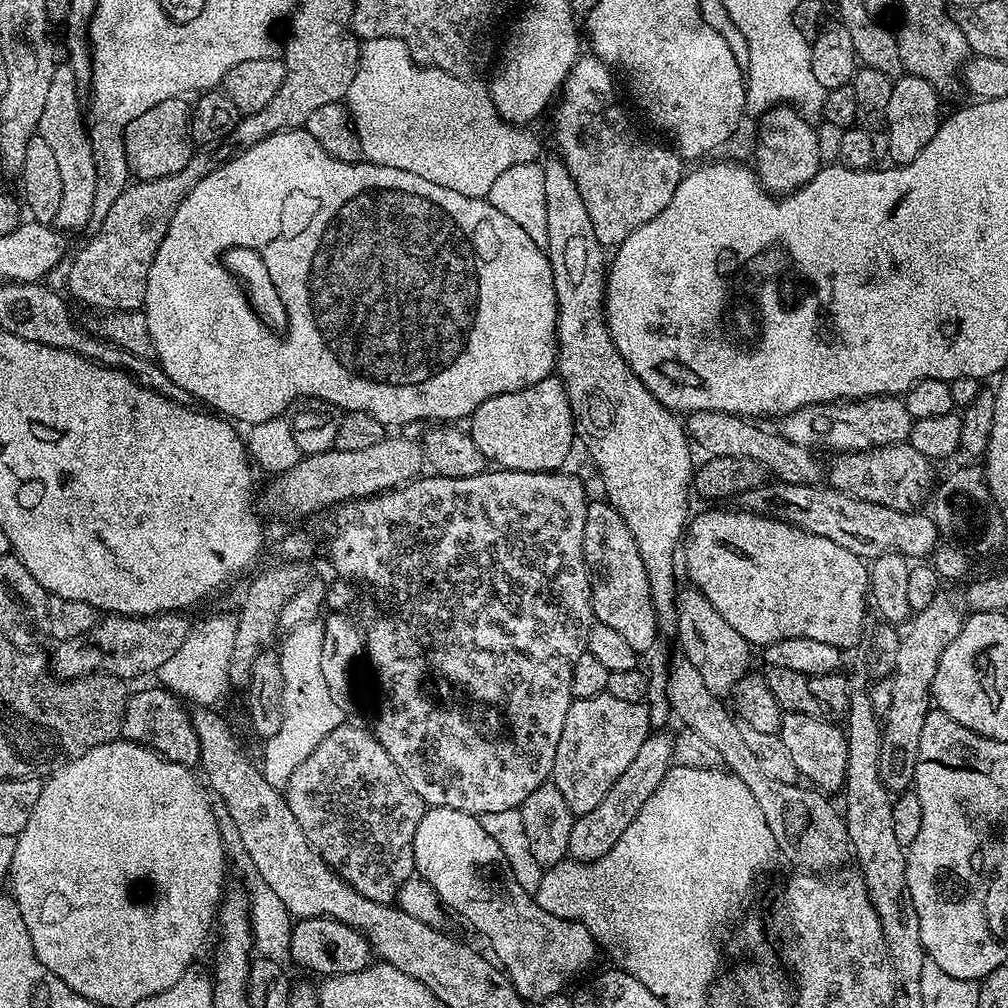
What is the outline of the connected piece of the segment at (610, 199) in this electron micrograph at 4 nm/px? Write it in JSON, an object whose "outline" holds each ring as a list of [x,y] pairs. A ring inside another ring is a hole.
{"outline":[[[595,54],[581,55],[559,93],[555,105],[556,117],[552,120],[552,132],[560,147],[559,159],[570,170],[578,186],[578,194],[582,194],[582,202],[586,202],[590,222],[594,222],[594,234],[598,234],[599,244],[605,246],[619,246],[626,238],[630,238],[630,234],[634,234],[634,230],[638,230],[638,226],[650,222],[650,218],[666,210],[670,198],[674,198],[674,190],[678,190],[680,179],[686,174],[685,161],[667,143],[655,144],[647,140],[634,125],[628,124],[623,106],[616,101],[612,72],[613,69]]]}

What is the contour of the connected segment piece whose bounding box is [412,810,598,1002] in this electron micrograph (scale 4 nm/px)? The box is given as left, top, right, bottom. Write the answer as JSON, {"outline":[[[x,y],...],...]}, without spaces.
{"outline":[[[454,810],[450,814],[425,814],[422,818],[422,822],[418,822],[418,830],[414,834],[412,857],[416,863],[416,872],[418,873],[419,879],[424,880],[425,883],[429,884],[429,886],[436,891],[441,905],[448,910],[453,908],[462,919],[469,920],[469,922],[488,939],[488,944],[492,947],[493,953],[491,952],[491,955],[494,957],[495,963],[502,967],[504,975],[507,976],[511,984],[515,986],[518,990],[518,994],[524,1001],[532,1002],[533,1000],[533,1002],[539,1002],[551,996],[561,995],[561,993],[565,991],[564,983],[566,983],[567,980],[574,979],[575,976],[595,958],[596,944],[598,948],[597,937],[593,936],[591,930],[586,927],[586,925],[580,923],[579,920],[563,920],[554,914],[546,914],[546,910],[542,910],[542,908],[536,904],[533,893],[524,892],[522,886],[518,886],[518,882],[514,878],[514,874],[510,870],[510,866],[506,862],[502,850],[498,847],[498,842],[494,842],[494,838],[490,838],[490,834],[486,834],[486,830],[482,830],[479,816],[471,816],[462,810]]]}

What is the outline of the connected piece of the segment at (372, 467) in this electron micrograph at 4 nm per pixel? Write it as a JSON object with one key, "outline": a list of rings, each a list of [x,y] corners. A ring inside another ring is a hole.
{"outline":[[[389,435],[367,450],[333,450],[301,457],[285,472],[277,473],[262,496],[263,510],[270,516],[306,516],[323,508],[335,509],[350,500],[366,500],[390,492],[421,475],[426,461],[421,445],[404,436]]]}

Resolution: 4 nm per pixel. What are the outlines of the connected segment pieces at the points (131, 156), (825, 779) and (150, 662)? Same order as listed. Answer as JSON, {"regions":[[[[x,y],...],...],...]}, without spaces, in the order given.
{"regions":[[[[175,96],[166,98],[166,102],[158,102],[158,106],[150,106],[146,114],[134,118],[124,131],[124,149],[129,173],[136,180],[153,180],[166,178],[186,162],[190,162],[194,151],[192,138],[192,109],[187,99]]],[[[785,712],[779,738],[786,745],[786,751],[794,762],[797,773],[804,776],[811,787],[825,793],[839,793],[844,786],[847,766],[847,740],[845,729],[831,720],[810,718],[810,714]]],[[[165,612],[162,616],[118,616],[108,614],[80,637],[59,641],[50,652],[50,668],[60,680],[76,680],[94,672],[108,672],[119,680],[132,682],[135,676],[144,676],[147,672],[159,673],[162,662],[166,662],[186,642],[190,631],[187,615],[179,612]]]]}

